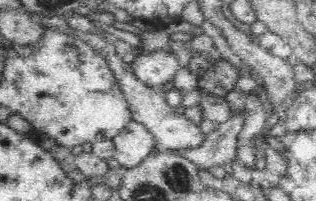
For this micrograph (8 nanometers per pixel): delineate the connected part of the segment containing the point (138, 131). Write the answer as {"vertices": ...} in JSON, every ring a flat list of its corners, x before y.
{"vertices":[[130,121,112,140,115,146,112,157,127,169,138,166,157,146,153,133,138,121]]}

